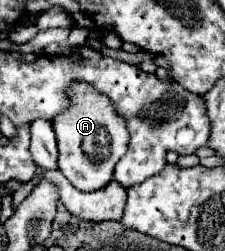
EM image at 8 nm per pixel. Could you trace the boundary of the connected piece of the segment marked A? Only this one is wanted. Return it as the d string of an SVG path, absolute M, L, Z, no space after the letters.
M76 85L76 89L72 89L72 101L72 109L68 109L64 117L52 121L60 151L58 169L78 191L98 191L112 181L114 167L126 153L130 139L128 129L124 119L112 109L112 103L102 93L96 93L96 89Z

